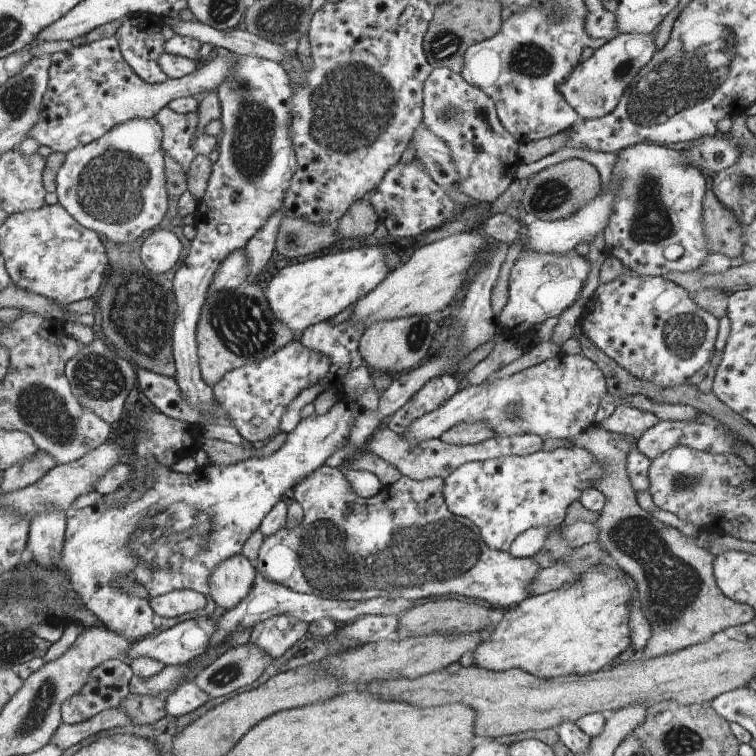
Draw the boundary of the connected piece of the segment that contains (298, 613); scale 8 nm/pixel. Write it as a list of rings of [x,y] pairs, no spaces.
[[[257,572],[256,579],[252,590],[245,599],[242,599],[236,607],[231,608],[229,611],[222,611],[220,615],[220,622],[218,622],[217,631],[214,632],[212,640],[210,640],[210,647],[220,646],[222,642],[228,640],[228,636],[246,630],[252,629],[258,622],[272,618],[272,616],[280,614],[288,614],[294,616],[298,620],[304,622],[316,622],[321,618],[328,618],[338,624],[350,624],[356,618],[366,615],[390,614],[390,616],[402,615],[406,610],[414,607],[417,600],[408,600],[408,598],[398,598],[398,600],[390,600],[390,598],[373,598],[361,601],[338,600],[332,598],[322,598],[321,596],[302,594],[290,590],[287,586],[272,582],[268,580],[263,574]]]

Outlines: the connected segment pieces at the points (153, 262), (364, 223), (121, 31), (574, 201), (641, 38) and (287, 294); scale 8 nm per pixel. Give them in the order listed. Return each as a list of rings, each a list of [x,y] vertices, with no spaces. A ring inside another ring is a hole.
[[[167,229],[151,231],[142,241],[142,262],[154,274],[168,272],[182,254],[182,242]]]
[[[366,196],[354,202],[345,216],[337,222],[338,236],[342,236],[342,239],[350,238],[350,240],[354,238],[371,239],[371,235],[374,234],[380,222],[377,212],[374,212],[369,202]]]
[[[150,14],[126,16],[114,34],[121,47],[122,56],[142,80],[150,84],[160,84],[167,79],[158,66],[158,58],[165,53],[164,36],[160,26],[154,24]]]
[[[580,158],[564,160],[542,169],[528,179],[523,186],[522,208],[536,219],[562,220],[576,214],[590,200],[594,200],[601,191],[600,175],[593,164]]]
[[[621,33],[604,46],[595,49],[590,58],[577,64],[576,70],[561,85],[562,96],[574,108],[580,119],[597,119],[609,115],[621,102],[625,91],[633,84],[641,68],[653,59],[657,52],[654,34]]]
[[[369,241],[361,248],[324,254],[298,264],[286,264],[270,280],[264,290],[274,316],[290,330],[304,332],[308,327],[329,320],[373,291],[388,277],[386,252]]]

